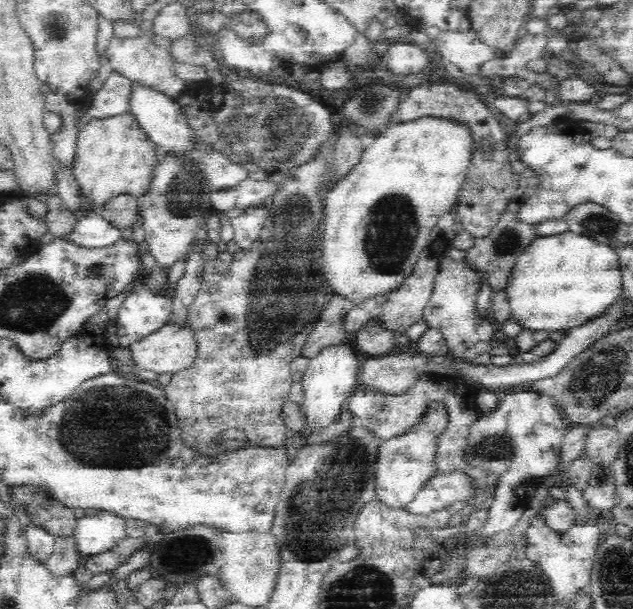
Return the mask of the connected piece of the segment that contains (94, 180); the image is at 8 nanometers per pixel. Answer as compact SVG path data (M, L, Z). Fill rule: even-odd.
M119 114L103 120L91 119L81 125L76 134L72 173L78 184L79 197L95 212L120 195L139 199L147 192L152 179L152 168L158 161L156 148L129 114Z

